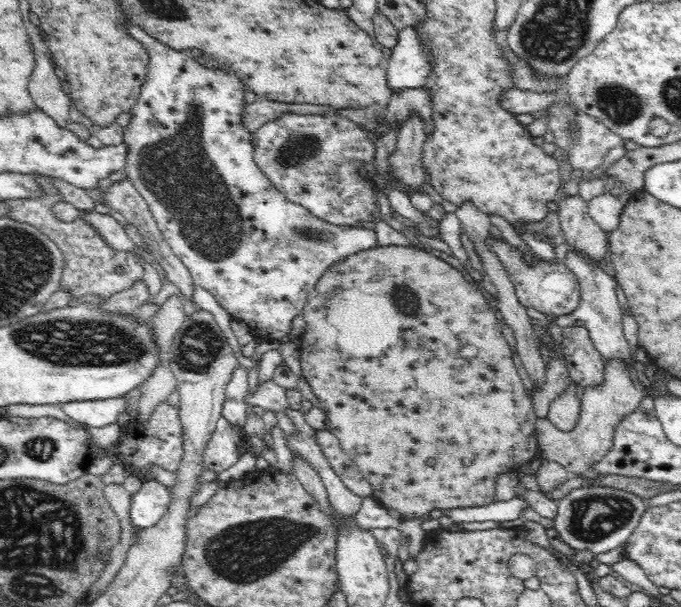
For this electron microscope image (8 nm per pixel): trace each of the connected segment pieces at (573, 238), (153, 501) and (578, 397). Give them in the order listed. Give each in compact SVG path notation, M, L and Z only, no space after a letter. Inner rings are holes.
M580 195L563 196L562 199L568 204L560 204L558 216L568 244L576 247L575 251L586 259L599 262L608 254L608 231L592 220L586 208L588 202Z
M156 479L142 480L140 494L134 498L134 510L131 510L133 526L154 528L167 518L170 506L174 502L174 493Z
M570 381L568 388L552 400L550 404L550 416L552 421L562 432L572 432L578 426L578 420L582 416L582 392L579 385Z

